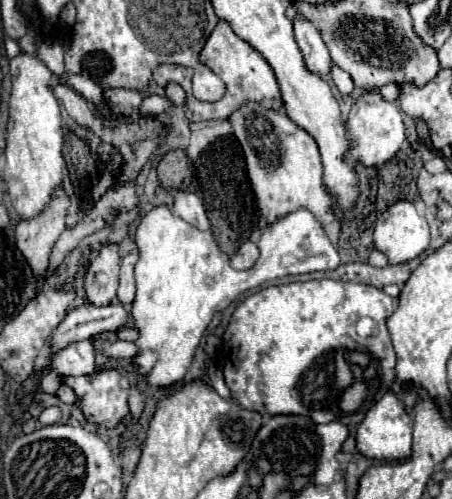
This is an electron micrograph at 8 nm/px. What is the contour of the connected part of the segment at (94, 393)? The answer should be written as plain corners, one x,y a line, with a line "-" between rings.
97,370
91,376
63,378
63,382
75,390
83,414
95,424
113,428
129,412
129,382
117,370

